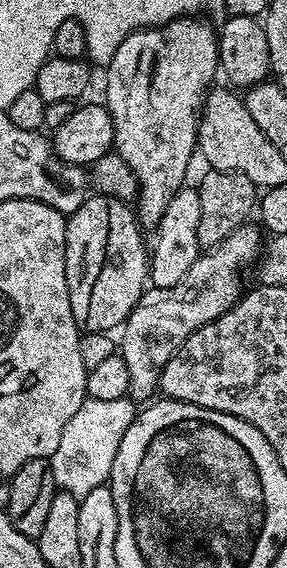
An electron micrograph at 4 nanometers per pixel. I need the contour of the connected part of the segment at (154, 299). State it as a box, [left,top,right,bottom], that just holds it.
[120,225,264,401]

